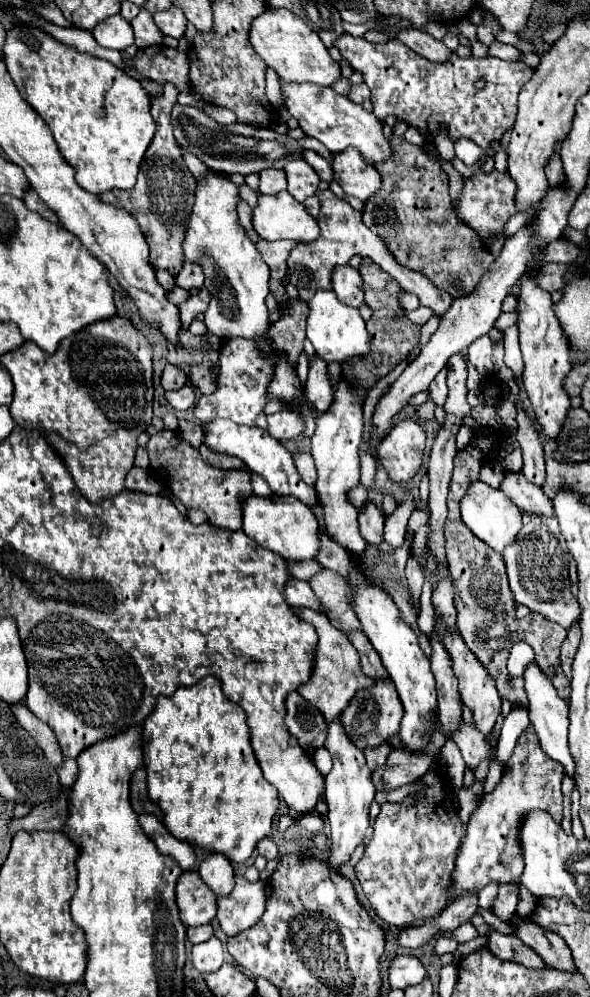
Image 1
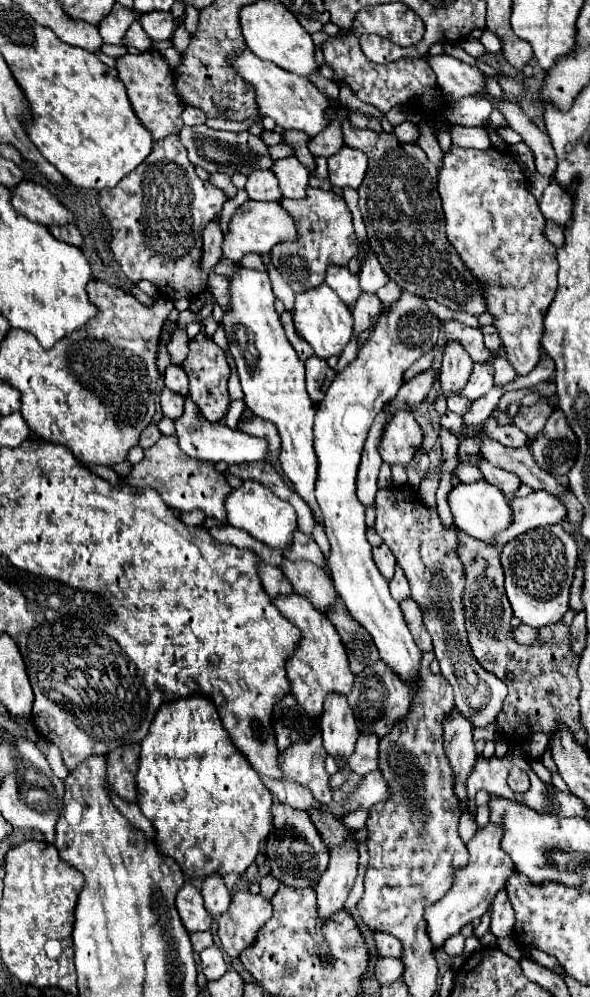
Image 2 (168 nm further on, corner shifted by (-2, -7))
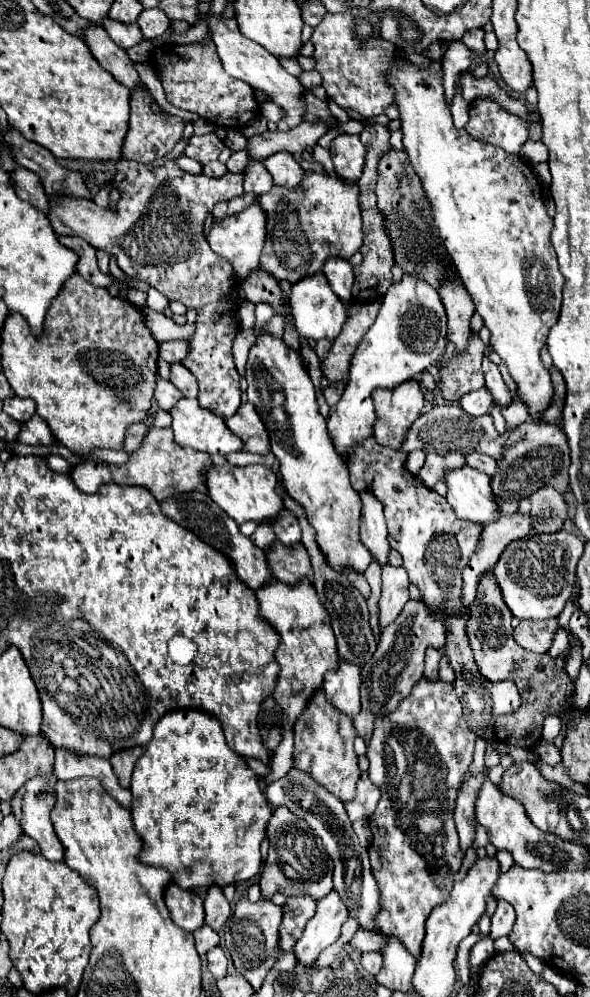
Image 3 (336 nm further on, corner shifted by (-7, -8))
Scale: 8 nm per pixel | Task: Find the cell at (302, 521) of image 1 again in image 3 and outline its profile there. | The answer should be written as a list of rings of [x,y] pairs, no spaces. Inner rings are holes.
[[[213,466],[207,474],[209,482],[209,494],[211,500],[237,524],[245,522],[257,522],[257,524],[273,524],[279,514],[283,512],[283,502],[281,496],[277,494],[277,478],[267,466]]]

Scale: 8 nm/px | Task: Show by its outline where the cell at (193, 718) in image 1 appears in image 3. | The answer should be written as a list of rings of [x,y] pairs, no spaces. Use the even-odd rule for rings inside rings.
[[[171,710],[157,722],[151,742],[137,760],[131,782],[133,806],[131,816],[135,830],[145,842],[141,862],[163,866],[183,888],[209,888],[211,884],[227,886],[247,882],[261,870],[259,846],[265,840],[271,806],[259,788],[259,776],[247,766],[243,756],[233,752],[223,736],[215,716],[203,710]]]

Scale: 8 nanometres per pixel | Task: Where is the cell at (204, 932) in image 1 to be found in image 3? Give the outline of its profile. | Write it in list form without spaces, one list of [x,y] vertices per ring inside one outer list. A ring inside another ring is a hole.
[[[203,926],[203,928],[195,930],[193,936],[195,936],[195,944],[197,944],[199,956],[205,956],[211,948],[219,946],[219,936],[217,936],[217,932],[213,932],[209,926]]]

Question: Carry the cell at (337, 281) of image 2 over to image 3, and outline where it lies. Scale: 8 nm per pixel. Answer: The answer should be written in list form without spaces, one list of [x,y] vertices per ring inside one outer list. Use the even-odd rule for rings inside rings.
[[[329,258],[323,266],[323,274],[325,274],[325,278],[329,278],[329,286],[333,288],[333,292],[343,302],[349,302],[351,300],[351,288],[355,282],[353,266],[341,258]]]

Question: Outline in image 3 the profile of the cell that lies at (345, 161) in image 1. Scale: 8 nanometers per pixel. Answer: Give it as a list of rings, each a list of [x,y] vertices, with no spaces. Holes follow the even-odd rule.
[[[339,134],[333,142],[331,142],[331,160],[335,166],[335,172],[341,178],[351,178],[357,180],[363,172],[365,166],[365,146],[361,144],[359,136],[351,136],[351,134]]]

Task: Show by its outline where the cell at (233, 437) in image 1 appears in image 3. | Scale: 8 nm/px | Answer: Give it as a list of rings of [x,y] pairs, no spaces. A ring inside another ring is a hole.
[[[181,398],[173,406],[173,434],[179,446],[189,446],[207,454],[231,454],[243,450],[243,440],[237,438],[213,412],[203,410],[197,400]]]

